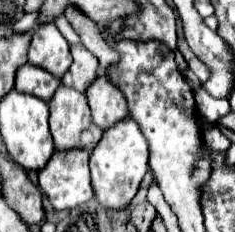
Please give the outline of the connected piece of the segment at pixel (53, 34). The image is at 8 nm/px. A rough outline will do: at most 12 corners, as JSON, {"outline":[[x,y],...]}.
{"outline":[[55,23],[33,31],[29,63],[61,79],[71,67]]}

